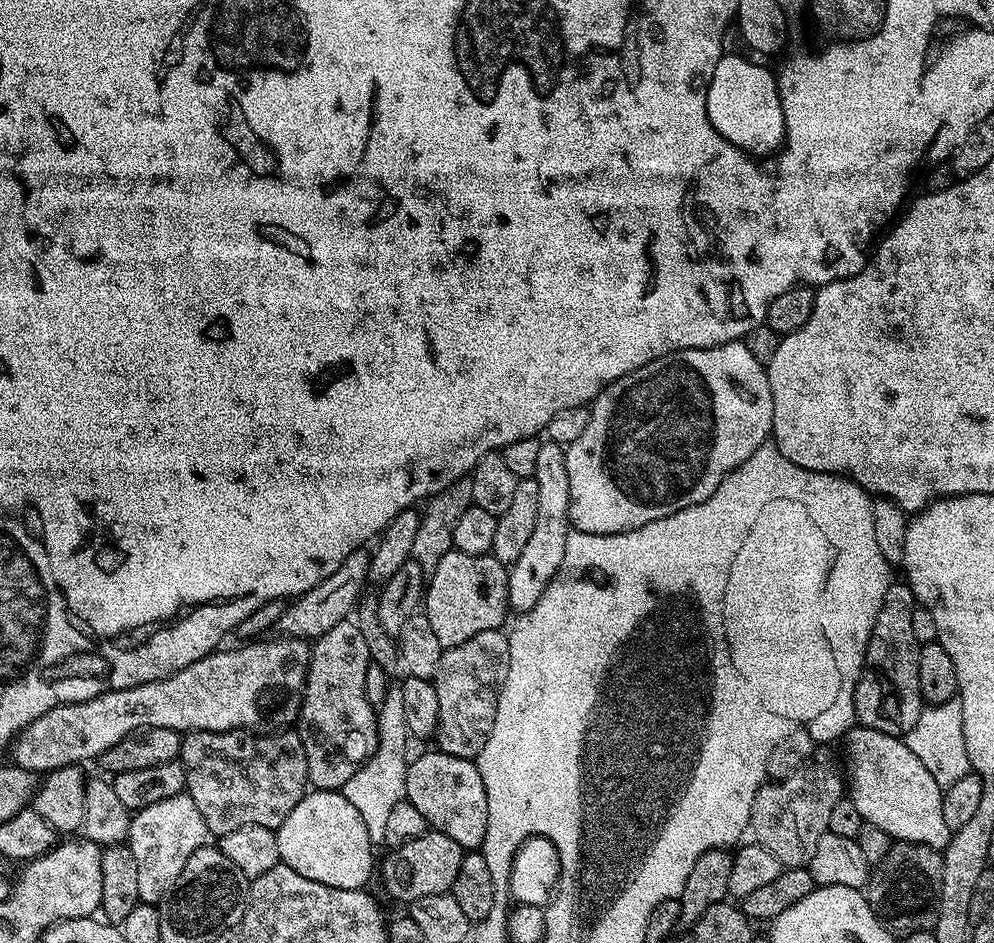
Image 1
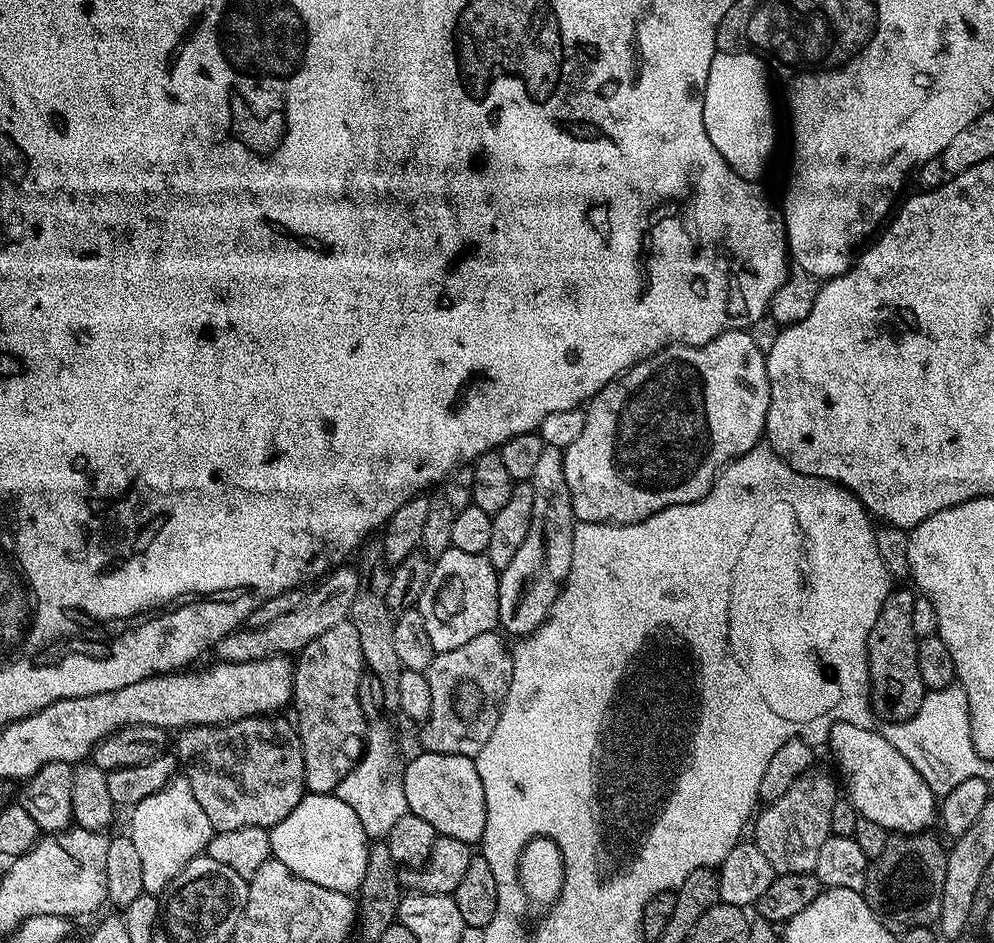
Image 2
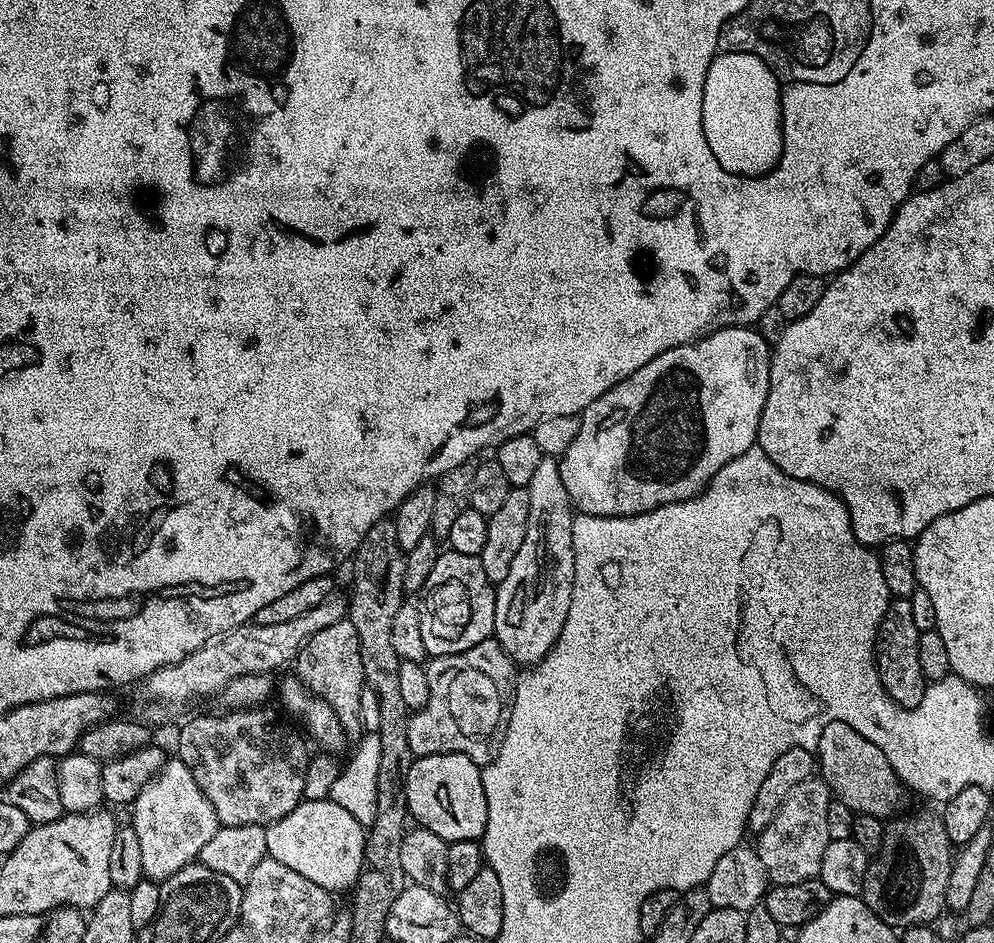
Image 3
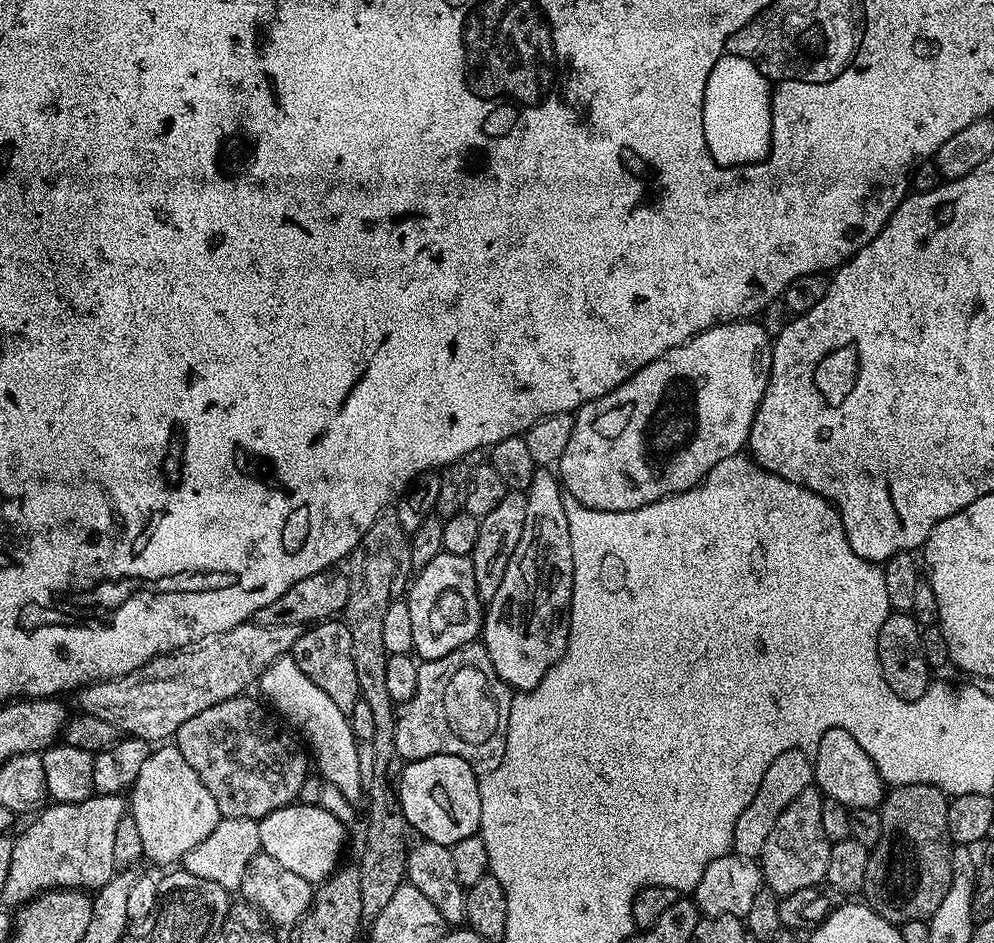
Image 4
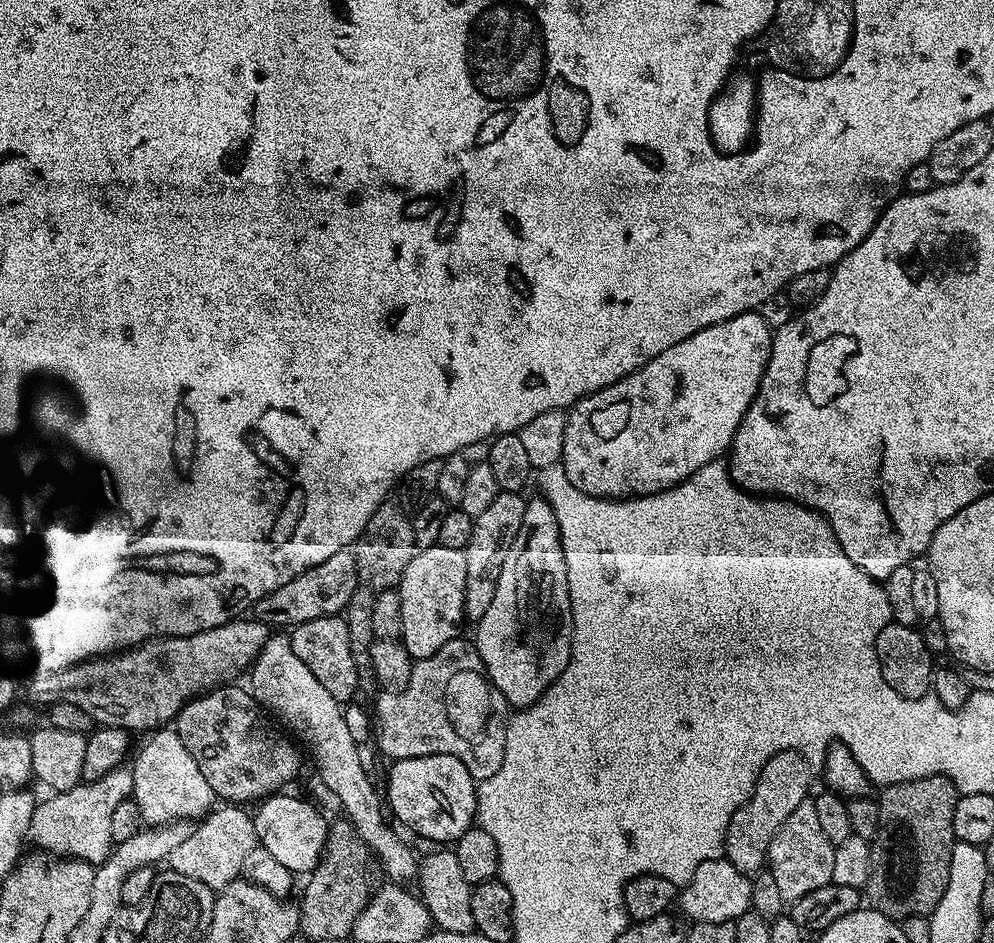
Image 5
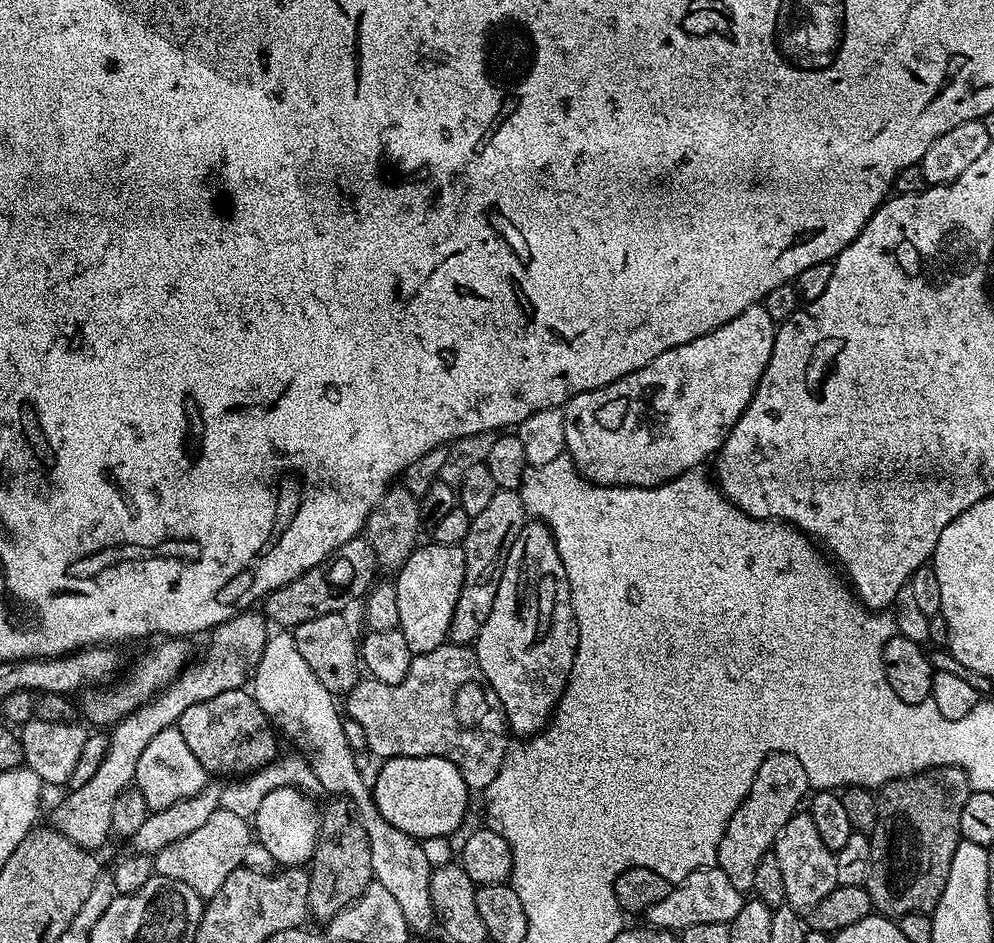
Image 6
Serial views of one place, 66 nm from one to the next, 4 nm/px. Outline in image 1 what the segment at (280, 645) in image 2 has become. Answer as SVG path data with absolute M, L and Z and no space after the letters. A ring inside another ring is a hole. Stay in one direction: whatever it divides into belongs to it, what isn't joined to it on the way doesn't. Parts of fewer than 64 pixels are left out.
M364 550L351 552L346 558L346 562L342 562L342 566L338 566L338 570L334 570L334 574L330 574L330 578L318 582L318 586L314 586L309 592L295 597L285 607L278 625L279 631L283 635L294 636L297 640L311 642L322 634L326 634L326 630L338 626L338 622L349 619L361 599L360 591L363 590L364 584L366 585L368 557L369 553Z

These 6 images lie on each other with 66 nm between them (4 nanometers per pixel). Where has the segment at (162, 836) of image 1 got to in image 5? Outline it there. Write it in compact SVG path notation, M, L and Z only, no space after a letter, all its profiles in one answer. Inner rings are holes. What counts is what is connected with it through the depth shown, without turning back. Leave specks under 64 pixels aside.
M156 730L145 740L148 741L144 749L135 753L136 761L134 756L130 764L134 774L132 796L140 811L141 821L148 826L196 822L213 811L214 797L210 782L202 778L198 762L194 762L180 735L175 730Z

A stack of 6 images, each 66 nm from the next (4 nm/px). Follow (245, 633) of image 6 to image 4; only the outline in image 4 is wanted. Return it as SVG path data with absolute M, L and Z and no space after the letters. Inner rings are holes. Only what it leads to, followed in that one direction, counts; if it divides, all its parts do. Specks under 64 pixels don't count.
M93 794L82 802L49 803L35 813L20 837L15 837L2 896L8 904L23 906L53 888L95 890L112 879L118 865L114 858L114 833L126 812L123 795Z

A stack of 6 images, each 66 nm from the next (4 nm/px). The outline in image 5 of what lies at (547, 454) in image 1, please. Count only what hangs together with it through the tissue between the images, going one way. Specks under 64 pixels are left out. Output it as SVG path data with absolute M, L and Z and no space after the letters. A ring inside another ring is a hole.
M537 498L527 501L522 530L510 554L506 554L506 562L502 562L502 574L498 574L498 590L494 590L490 610L482 614L475 628L474 643L488 679L498 690L502 690L513 709L529 708L538 702L538 698L542 698L542 694L559 678L562 670L566 670L572 649L572 603L568 593L566 558L558 530L558 518L554 516L554 510L547 500Z

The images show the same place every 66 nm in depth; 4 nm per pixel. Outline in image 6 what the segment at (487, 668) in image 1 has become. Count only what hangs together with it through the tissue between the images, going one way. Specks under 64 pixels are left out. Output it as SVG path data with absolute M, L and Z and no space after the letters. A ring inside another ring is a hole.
M445 642L439 644L434 650L413 655L406 678L402 678L402 682L397 684L387 684L371 678L362 678L346 693L345 700L348 701L342 704L343 711L346 713L347 719L358 722L358 726L362 726L362 731L366 734L367 751L369 753L373 752L374 755L380 756L379 758L387 758L389 756L437 756L438 758L446 758L450 762L454 762L454 766L458 766L458 770L462 774L462 778L469 790L488 788L490 782L494 782L494 778L498 778L498 770L504 765L504 757L510 751L510 743L508 744L510 729L508 721L504 719L502 702L498 702L498 694L494 694L494 690L489 686L488 680L482 674L482 666L478 666L478 658L475 651L471 647L462 644Z

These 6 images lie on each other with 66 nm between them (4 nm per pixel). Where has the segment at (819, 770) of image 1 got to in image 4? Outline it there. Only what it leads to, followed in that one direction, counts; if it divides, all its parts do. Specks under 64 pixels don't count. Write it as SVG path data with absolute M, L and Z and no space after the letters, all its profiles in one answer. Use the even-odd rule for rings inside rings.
M810 787L782 814L778 814L778 822L774 822L774 830L770 830L770 838L766 838L766 846L762 846L762 854L758 858L763 883L777 897L790 896L798 890L815 888L826 881L826 866L830 866L830 850L833 841L826 838L826 830L822 830L822 806L825 797L815 787Z

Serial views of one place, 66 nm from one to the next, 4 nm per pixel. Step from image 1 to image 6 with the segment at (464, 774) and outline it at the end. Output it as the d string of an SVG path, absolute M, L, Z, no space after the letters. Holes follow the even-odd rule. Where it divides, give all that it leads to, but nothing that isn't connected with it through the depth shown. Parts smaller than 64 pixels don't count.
M389 756L381 764L376 784L374 780L371 785L372 796L390 826L398 826L421 842L459 830L468 812L470 790L454 762L437 756Z

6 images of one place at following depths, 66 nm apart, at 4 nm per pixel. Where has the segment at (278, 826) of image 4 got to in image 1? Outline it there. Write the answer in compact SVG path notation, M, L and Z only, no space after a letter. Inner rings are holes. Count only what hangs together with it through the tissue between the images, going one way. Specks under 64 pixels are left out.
M309 791L298 802L298 806L290 810L286 822L282 822L275 833L280 863L302 874L302 878L322 882L322 886L354 890L363 889L367 885L364 883L374 876L374 845L368 837L366 822L362 822L358 810L346 802L343 791Z

